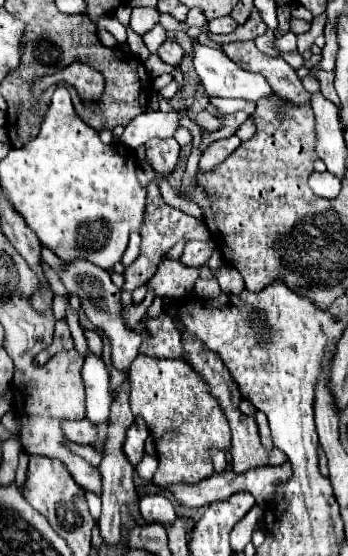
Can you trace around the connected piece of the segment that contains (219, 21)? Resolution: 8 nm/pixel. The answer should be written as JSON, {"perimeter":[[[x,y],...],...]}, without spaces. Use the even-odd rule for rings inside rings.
{"perimeter":[[[222,16],[222,18],[216,18],[216,20],[208,22],[208,30],[212,34],[228,34],[234,28],[236,28],[236,22],[230,16]]]}

